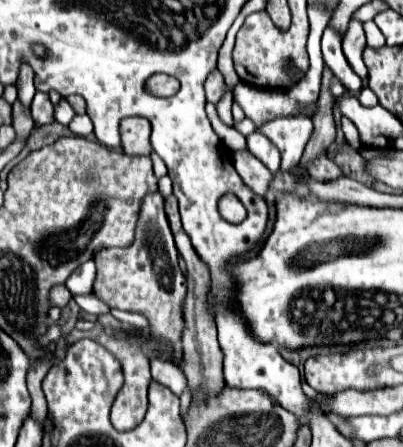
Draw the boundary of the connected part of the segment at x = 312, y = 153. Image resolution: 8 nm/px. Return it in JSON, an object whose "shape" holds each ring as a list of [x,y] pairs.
{"shape":[[[324,67],[324,75],[322,75],[322,89],[320,89],[320,107],[318,113],[312,117],[314,121],[314,131],[312,137],[306,145],[306,151],[302,155],[302,169],[306,169],[306,163],[314,157],[318,157],[322,151],[328,149],[328,145],[334,141],[336,137],[336,127],[334,127],[334,119],[332,119],[332,95],[328,93],[328,87],[332,83],[332,71]]]}

